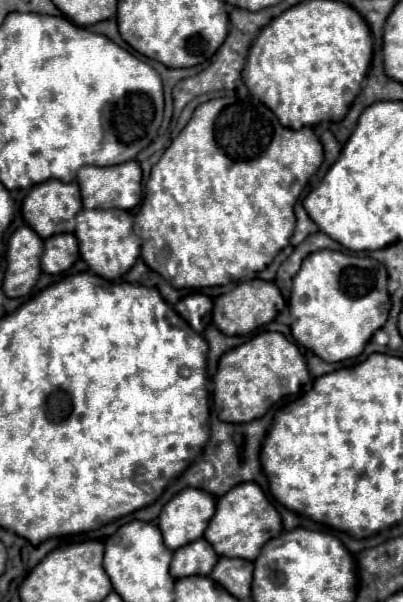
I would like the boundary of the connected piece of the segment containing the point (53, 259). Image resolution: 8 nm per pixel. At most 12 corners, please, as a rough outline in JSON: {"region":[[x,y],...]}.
{"region":[[75,234],[45,240],[41,268],[67,272],[79,258]]}

